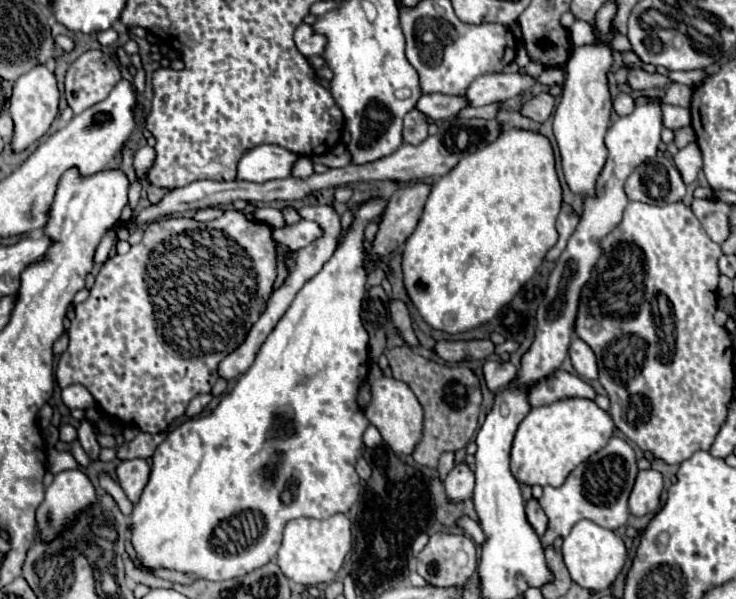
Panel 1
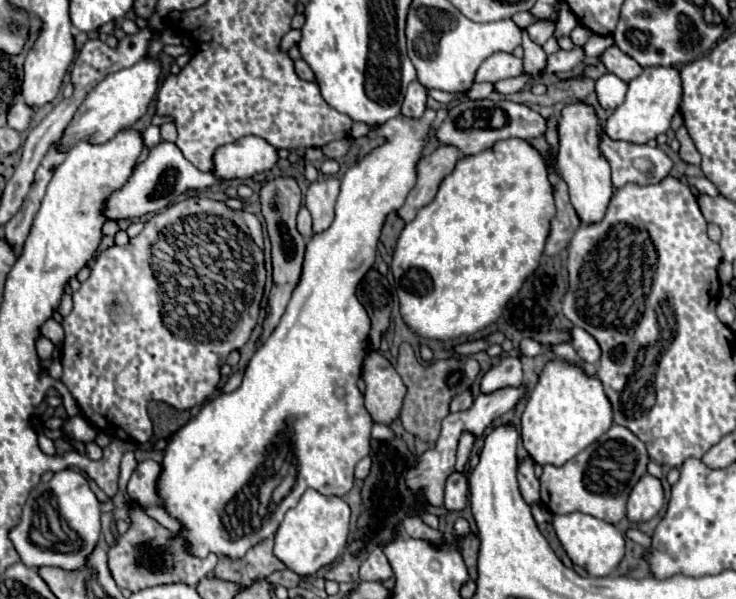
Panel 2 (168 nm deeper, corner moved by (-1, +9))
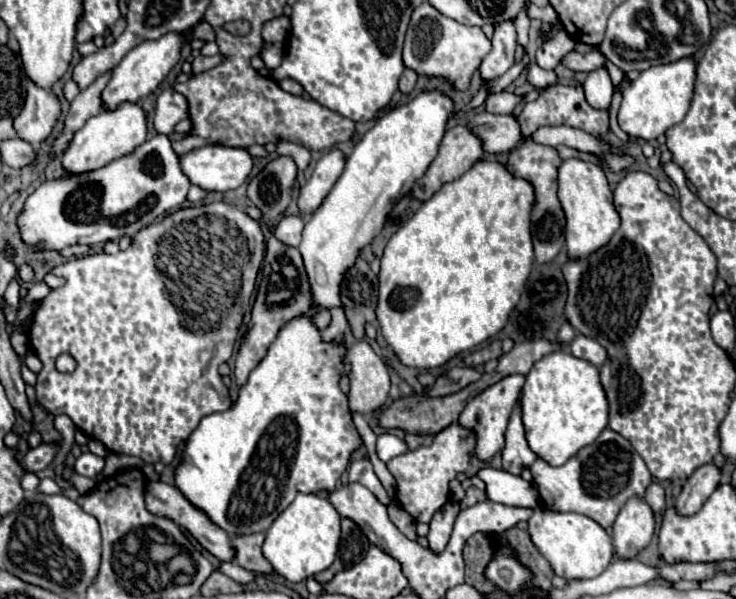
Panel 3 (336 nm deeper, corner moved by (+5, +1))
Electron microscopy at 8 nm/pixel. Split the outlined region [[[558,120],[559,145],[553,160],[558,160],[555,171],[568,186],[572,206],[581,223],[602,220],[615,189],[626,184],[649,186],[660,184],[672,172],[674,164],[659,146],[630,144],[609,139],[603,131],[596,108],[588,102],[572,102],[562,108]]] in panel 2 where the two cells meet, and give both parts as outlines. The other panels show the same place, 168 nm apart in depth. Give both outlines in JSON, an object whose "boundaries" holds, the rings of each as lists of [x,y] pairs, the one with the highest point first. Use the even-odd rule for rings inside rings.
{"boundaries":[[[[572,102],[562,108],[558,120],[559,145],[553,160],[558,160],[555,171],[568,186],[572,206],[581,223],[590,224],[602,220],[608,209],[615,188],[611,181],[611,166],[600,150],[603,137],[603,123],[600,122],[596,108],[588,102]]],[[[606,133],[601,137],[600,150],[611,166],[611,181],[615,189],[630,183],[638,186],[660,184],[670,176],[674,166],[658,145],[614,141]]]]}

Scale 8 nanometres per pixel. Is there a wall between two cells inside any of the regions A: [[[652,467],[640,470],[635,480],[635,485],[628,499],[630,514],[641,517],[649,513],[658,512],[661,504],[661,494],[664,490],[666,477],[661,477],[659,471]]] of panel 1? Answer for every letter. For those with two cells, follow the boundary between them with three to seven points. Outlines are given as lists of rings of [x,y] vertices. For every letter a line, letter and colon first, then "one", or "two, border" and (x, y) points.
A: one

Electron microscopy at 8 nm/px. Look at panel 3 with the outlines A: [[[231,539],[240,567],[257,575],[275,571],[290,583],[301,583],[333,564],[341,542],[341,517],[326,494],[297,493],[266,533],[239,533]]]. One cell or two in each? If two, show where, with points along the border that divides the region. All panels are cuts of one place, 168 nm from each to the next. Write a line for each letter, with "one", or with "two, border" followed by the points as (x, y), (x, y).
A: two, border (265, 533), (261, 544), (261, 551), (273, 570)

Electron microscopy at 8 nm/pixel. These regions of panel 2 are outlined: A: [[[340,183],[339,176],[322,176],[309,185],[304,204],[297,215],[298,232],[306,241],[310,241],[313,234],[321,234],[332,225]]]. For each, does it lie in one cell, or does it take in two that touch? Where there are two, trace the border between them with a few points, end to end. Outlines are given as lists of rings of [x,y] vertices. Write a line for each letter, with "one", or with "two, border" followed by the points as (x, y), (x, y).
A: two, border (304, 204), (312, 218), (313, 233)

